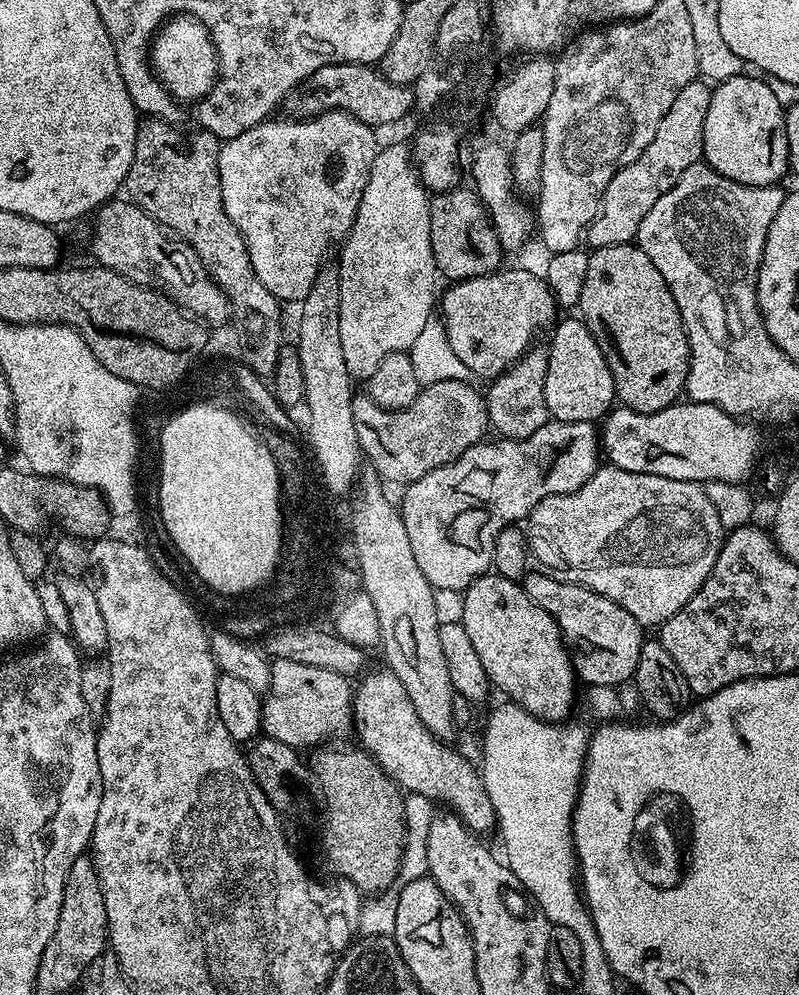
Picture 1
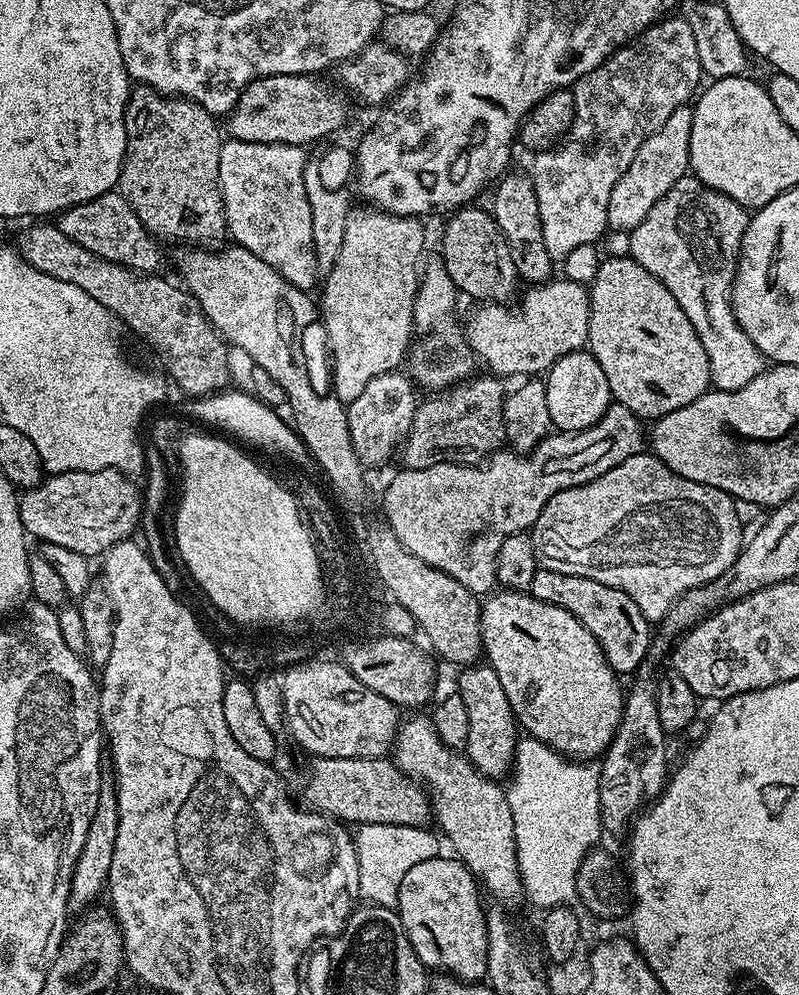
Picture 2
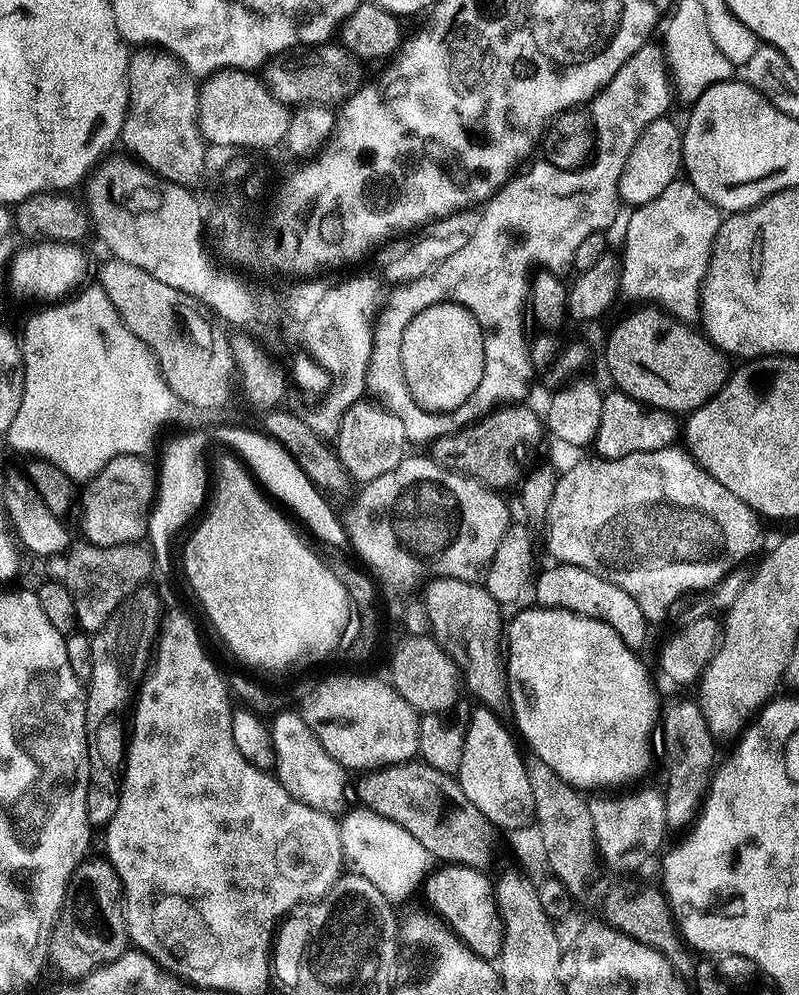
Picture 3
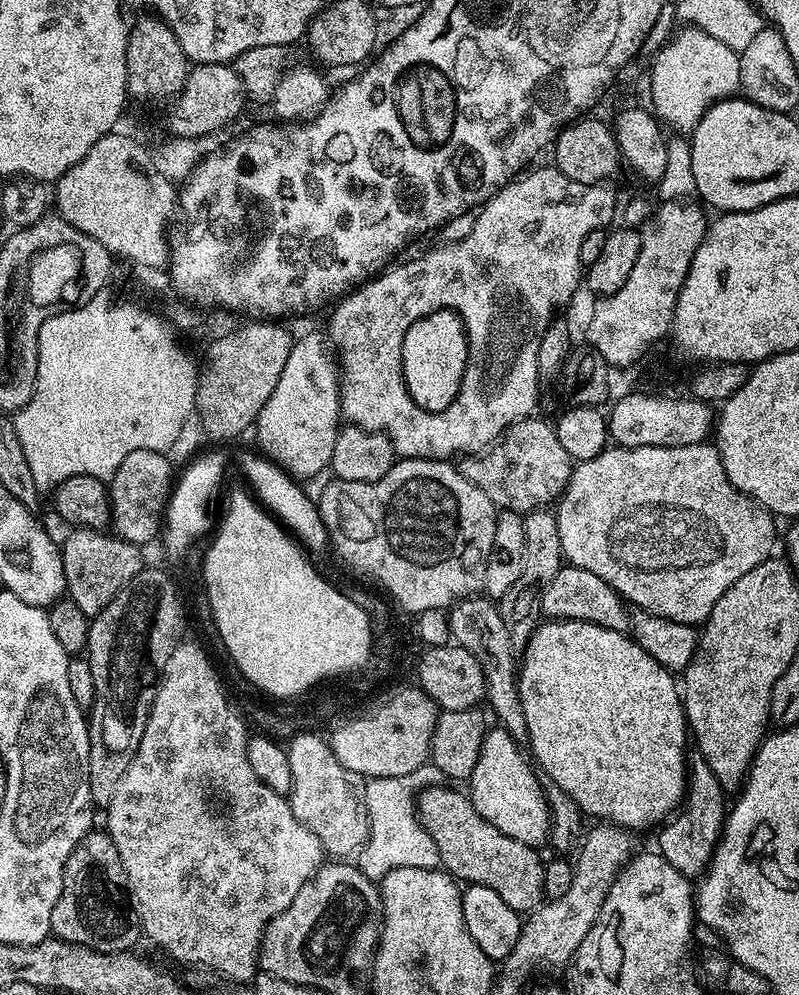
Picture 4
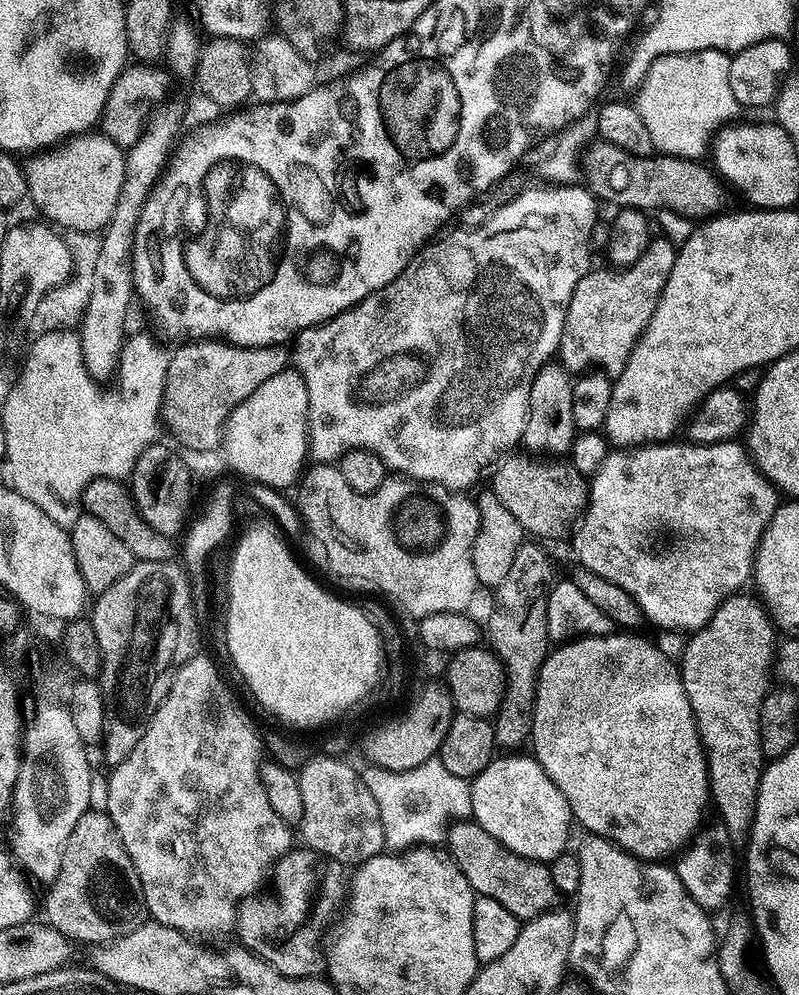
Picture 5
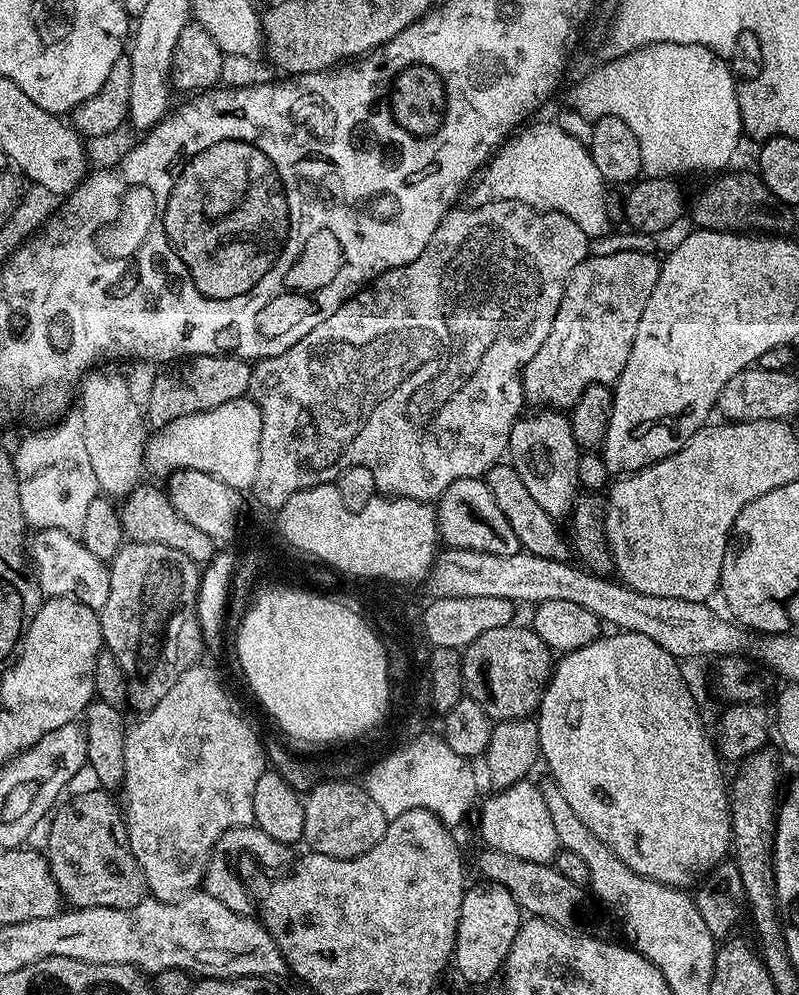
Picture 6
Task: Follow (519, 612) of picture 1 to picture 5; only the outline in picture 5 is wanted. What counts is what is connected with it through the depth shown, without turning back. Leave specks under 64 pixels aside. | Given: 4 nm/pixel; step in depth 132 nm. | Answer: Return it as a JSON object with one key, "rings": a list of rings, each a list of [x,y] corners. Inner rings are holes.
{"rings":[[[619,634],[582,636],[579,640],[569,640],[549,651],[536,677],[536,705],[530,737],[530,752],[540,763],[542,770],[546,770],[550,782],[554,782],[558,790],[562,790],[572,811],[573,821],[579,827],[581,824],[585,833],[606,838],[610,843],[623,848],[639,860],[660,862],[668,858],[664,856],[675,857],[705,823],[704,811],[709,811],[710,808],[708,759],[704,756],[704,747],[700,741],[696,719],[690,710],[690,698],[686,698],[686,690],[682,686],[679,667],[658,645],[651,644],[640,636],[634,636],[638,634],[620,635],[624,636],[619,636]]]}

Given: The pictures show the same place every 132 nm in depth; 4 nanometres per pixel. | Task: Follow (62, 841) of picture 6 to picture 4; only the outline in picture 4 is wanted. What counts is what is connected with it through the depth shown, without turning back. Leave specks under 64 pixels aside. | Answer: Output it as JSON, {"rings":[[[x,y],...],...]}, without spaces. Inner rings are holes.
{"rings":[[[89,830],[78,846],[74,846],[70,858],[66,858],[62,894],[58,894],[58,902],[54,906],[51,935],[57,940],[93,948],[95,952],[127,952],[137,947],[136,939],[141,939],[142,933],[135,911],[130,907],[126,866],[122,866],[122,858],[118,858],[118,846],[114,846],[107,831],[96,831]]]}

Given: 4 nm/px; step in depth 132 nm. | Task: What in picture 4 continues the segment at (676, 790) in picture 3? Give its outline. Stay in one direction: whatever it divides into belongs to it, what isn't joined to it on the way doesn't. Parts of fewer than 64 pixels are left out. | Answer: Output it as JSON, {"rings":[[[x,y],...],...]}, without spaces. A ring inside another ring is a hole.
{"rings":[[[699,754],[693,755],[688,762],[688,790],[684,793],[684,802],[678,814],[673,815],[659,829],[660,855],[678,870],[689,878],[703,877],[708,871],[708,863],[712,861],[712,855],[716,852],[716,845],[724,830],[726,819],[726,804],[724,808],[726,793],[718,778],[714,778],[714,770],[706,766],[706,762]]]}

